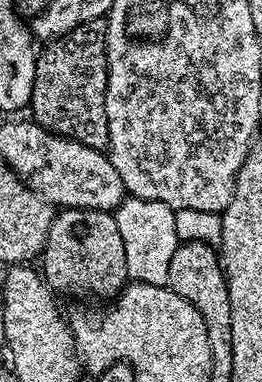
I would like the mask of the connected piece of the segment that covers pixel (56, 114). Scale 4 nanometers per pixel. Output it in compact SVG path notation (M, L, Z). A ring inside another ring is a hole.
M102 18L91 20L43 49L35 60L35 81L29 104L29 111L35 114L32 115L34 122L87 147L99 143L99 135L103 135L107 88L106 22Z

